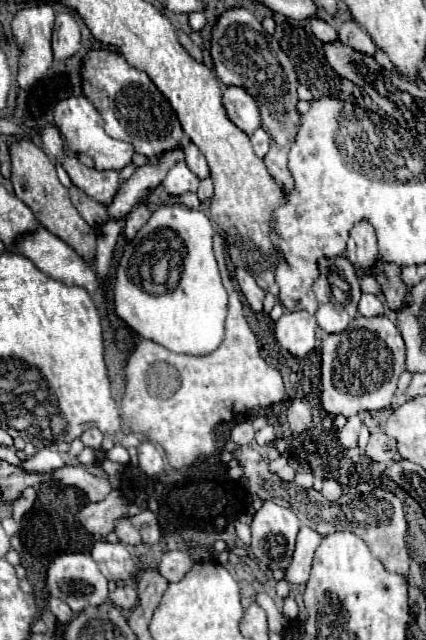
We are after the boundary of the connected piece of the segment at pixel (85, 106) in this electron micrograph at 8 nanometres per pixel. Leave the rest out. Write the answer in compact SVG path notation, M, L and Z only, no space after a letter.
M70 96L70 98L60 100L54 106L54 124L62 132L68 148L76 154L88 154L94 160L96 170L122 170L126 164L132 162L134 148L128 142L110 138L104 132L104 120L100 112L86 96Z

